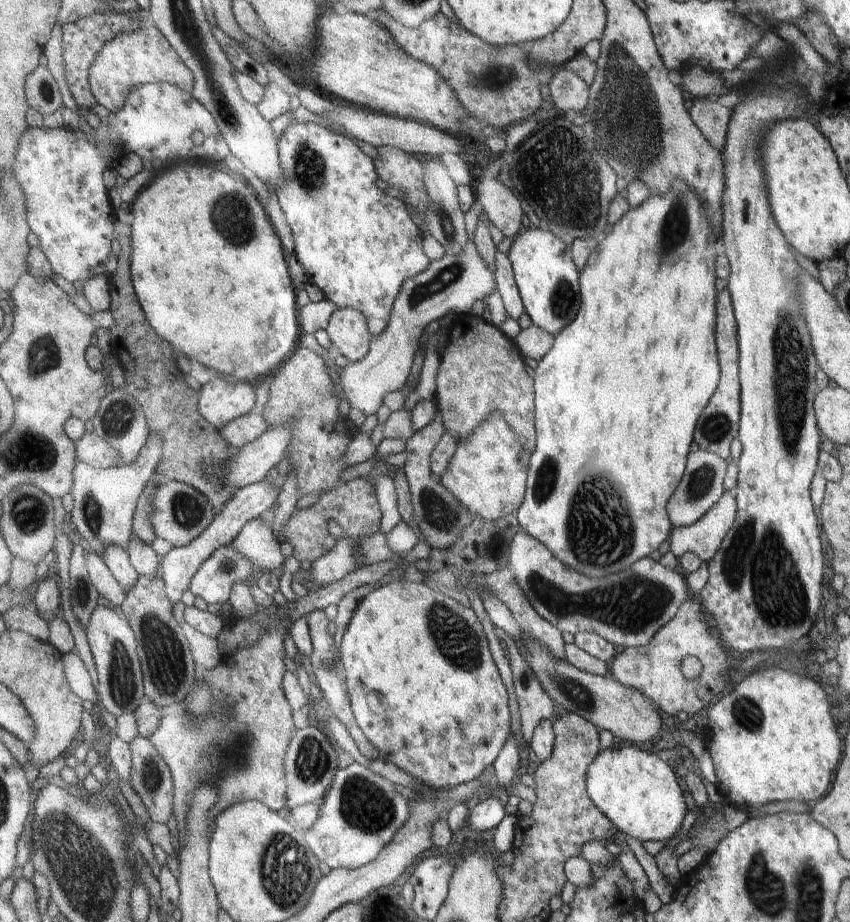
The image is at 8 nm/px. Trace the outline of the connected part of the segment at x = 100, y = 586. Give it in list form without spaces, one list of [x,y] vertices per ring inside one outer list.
[[[85,546],[85,564],[88,565],[89,576],[99,595],[119,609],[125,603],[128,591],[117,581],[102,558],[87,546]]]

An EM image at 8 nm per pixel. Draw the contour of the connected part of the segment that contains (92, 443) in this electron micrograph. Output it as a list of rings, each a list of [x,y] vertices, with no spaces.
[[[95,432],[86,433],[74,443],[76,444],[78,458],[94,468],[114,468],[119,467],[119,464],[121,464],[119,452],[115,452],[113,446]]]

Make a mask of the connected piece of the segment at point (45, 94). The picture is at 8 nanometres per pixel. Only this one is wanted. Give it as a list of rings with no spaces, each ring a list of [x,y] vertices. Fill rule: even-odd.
[[[42,65],[28,77],[26,94],[30,108],[41,114],[54,114],[64,106],[60,85],[52,70]]]

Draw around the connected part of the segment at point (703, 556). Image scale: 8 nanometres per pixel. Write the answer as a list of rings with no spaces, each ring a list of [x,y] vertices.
[[[724,492],[703,517],[692,526],[675,527],[670,536],[670,549],[678,559],[687,552],[695,552],[700,562],[707,563],[720,549],[724,537],[736,519],[736,500],[731,492]]]

